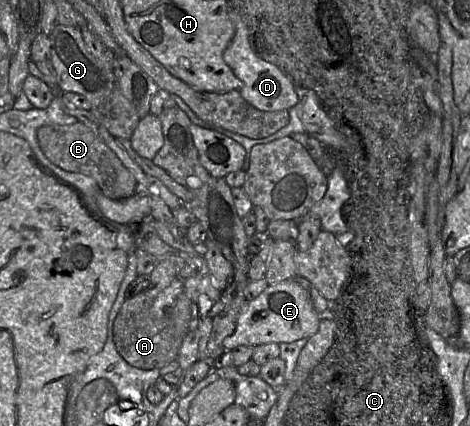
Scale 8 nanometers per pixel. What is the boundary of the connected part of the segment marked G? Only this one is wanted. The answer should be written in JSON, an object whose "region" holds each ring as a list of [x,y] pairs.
{"region":[[[58,24],[49,39],[50,61],[56,71],[60,89],[84,96],[90,103],[90,111],[113,137],[130,139],[141,118],[123,95],[114,69],[105,67],[88,50],[81,28]]]}

